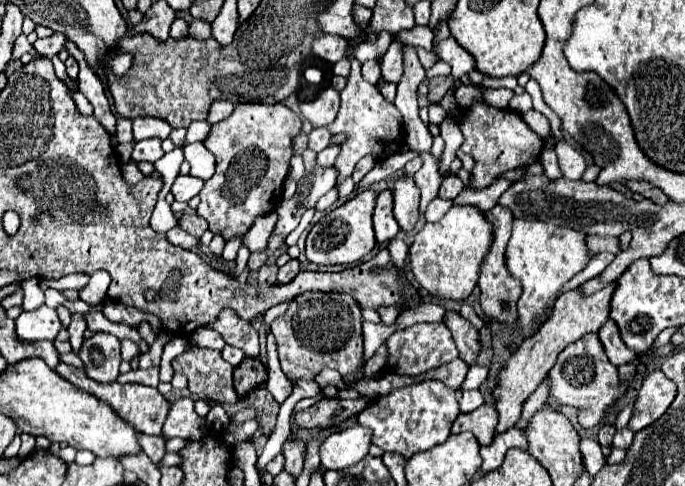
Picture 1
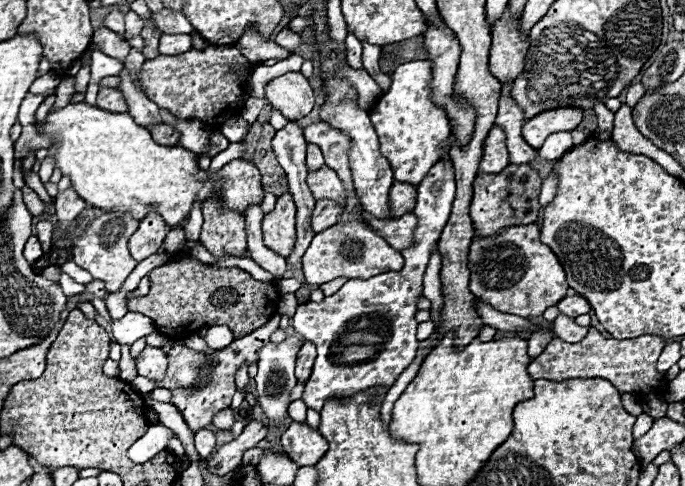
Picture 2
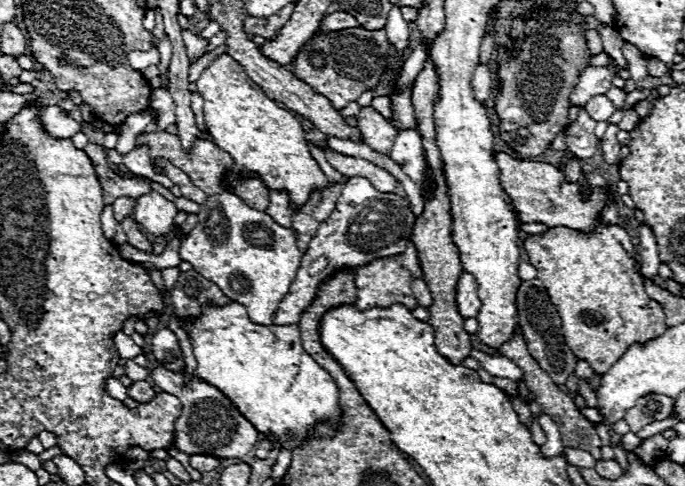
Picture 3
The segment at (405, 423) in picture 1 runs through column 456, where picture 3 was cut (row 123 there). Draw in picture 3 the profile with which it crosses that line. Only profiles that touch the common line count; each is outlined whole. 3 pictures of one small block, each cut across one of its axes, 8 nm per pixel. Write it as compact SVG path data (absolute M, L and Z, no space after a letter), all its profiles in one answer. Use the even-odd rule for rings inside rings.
M408 86L408 90L404 90L402 94L394 96L394 120L398 122L396 128L414 128L416 130L416 118L414 118L414 108L410 102L410 94L412 94L412 86Z

